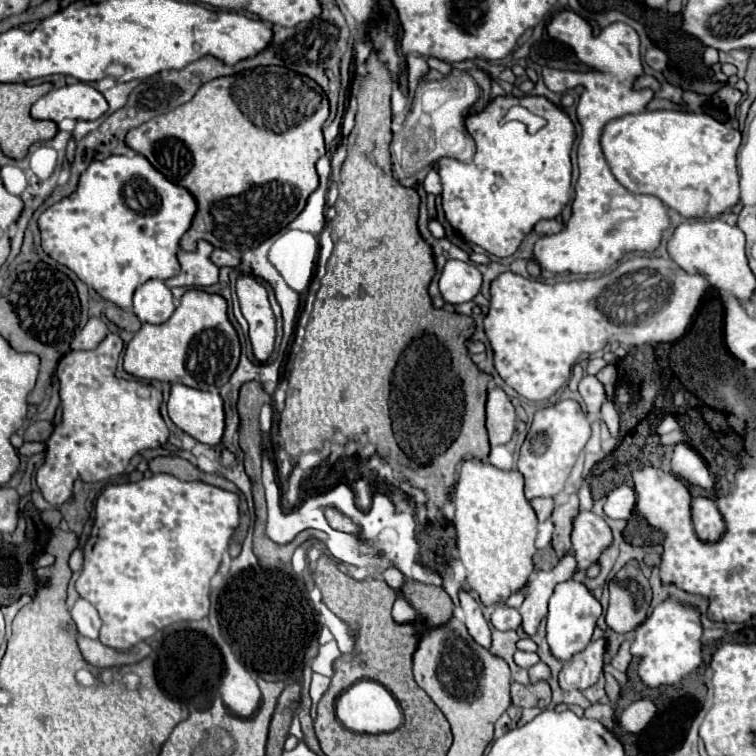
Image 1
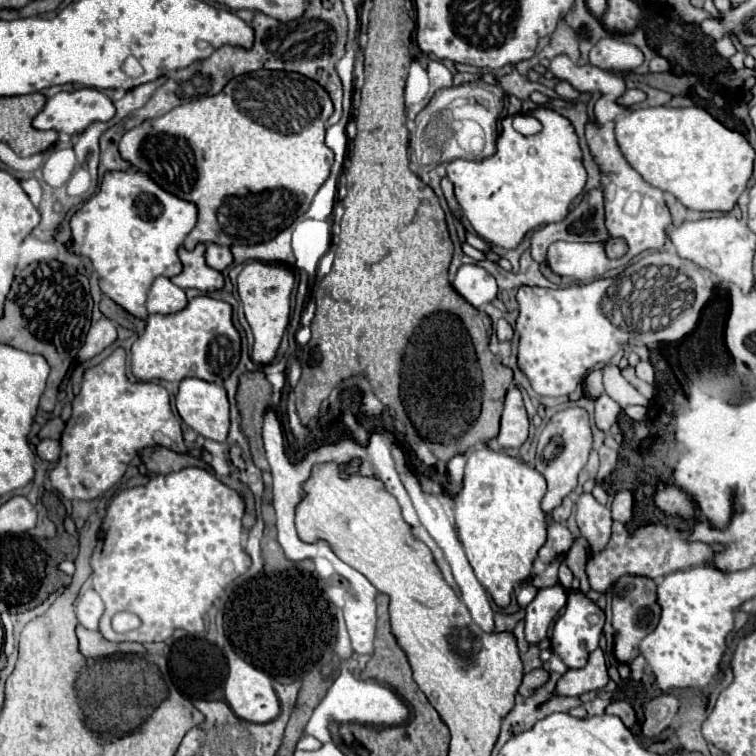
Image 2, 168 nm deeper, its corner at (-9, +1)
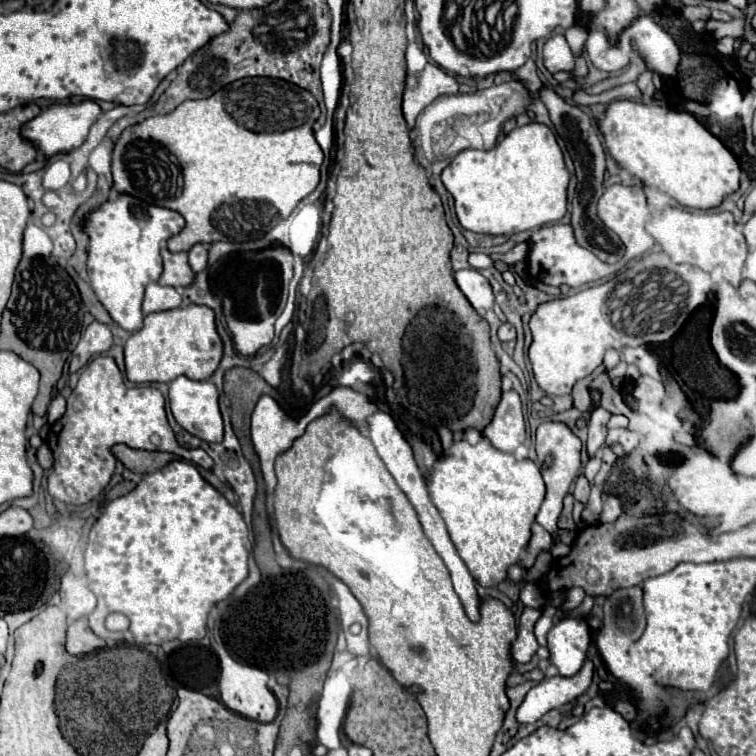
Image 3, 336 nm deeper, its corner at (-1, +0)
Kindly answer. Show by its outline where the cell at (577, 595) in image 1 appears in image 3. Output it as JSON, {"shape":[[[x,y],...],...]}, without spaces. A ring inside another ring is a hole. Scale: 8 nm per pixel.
{"shape":[[[562,618],[548,632],[550,662],[562,676],[574,676],[584,660],[590,646],[590,628],[584,618]]]}

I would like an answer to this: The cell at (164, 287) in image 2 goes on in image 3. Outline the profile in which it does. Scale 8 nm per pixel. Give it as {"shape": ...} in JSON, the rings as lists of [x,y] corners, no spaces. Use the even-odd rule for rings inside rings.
{"shape":[[[152,282],[146,286],[142,312],[152,314],[152,312],[162,312],[162,310],[172,310],[172,308],[178,308],[180,304],[182,304],[182,298],[172,286],[162,286],[158,282]]]}

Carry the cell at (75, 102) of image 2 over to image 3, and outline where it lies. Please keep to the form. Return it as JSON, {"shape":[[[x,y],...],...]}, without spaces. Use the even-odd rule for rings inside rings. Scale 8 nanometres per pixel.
{"shape":[[[82,100],[82,102],[68,102],[68,104],[50,104],[46,110],[42,110],[36,118],[28,120],[24,126],[22,126],[22,136],[30,142],[36,144],[36,148],[48,156],[54,156],[58,152],[70,152],[74,148],[78,148],[86,136],[88,136],[88,130],[90,126],[94,124],[94,120],[100,116],[100,106],[94,102],[94,100]]]}

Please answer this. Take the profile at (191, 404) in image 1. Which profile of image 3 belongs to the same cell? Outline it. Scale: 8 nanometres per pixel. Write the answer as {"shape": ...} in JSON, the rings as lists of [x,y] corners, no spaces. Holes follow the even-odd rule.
{"shape":[[[180,376],[174,382],[170,382],[168,400],[170,400],[170,410],[176,418],[176,422],[184,430],[188,430],[192,436],[198,436],[200,440],[206,440],[206,442],[222,442],[224,426],[222,426],[222,416],[220,416],[220,408],[218,408],[218,390],[210,380],[198,382],[198,380]]]}

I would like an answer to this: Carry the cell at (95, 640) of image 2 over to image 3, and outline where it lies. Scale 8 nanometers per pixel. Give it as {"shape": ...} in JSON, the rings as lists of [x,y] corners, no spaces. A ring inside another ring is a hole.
{"shape":[[[80,618],[68,626],[68,640],[66,640],[66,650],[74,656],[94,652],[98,648],[104,648],[106,642],[98,638],[90,628],[86,618]]]}

